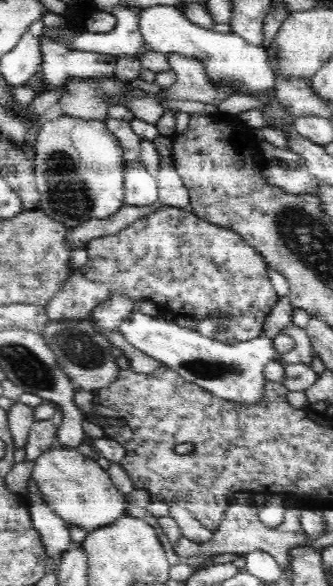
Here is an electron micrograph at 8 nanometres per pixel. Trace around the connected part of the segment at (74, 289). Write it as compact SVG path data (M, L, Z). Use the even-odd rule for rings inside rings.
M165 205L161 210L125 225L116 233L88 240L85 247L89 260L65 280L65 286L45 306L51 321L87 320L91 311L111 294L124 294L135 302L138 299L152 300L162 312L183 314L198 320L211 313L225 315L229 320L213 339L233 344L262 336L265 317L279 298L267 273L267 261L257 252L257 248L249 245L240 234L211 224L192 214L189 209Z

